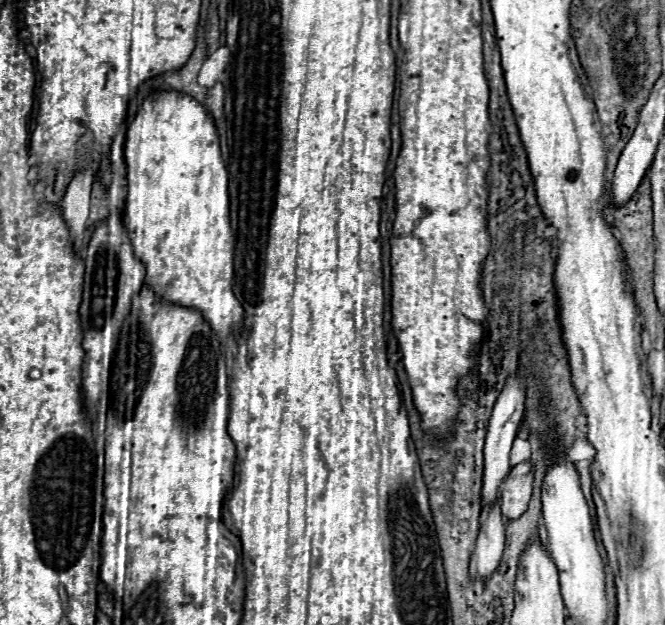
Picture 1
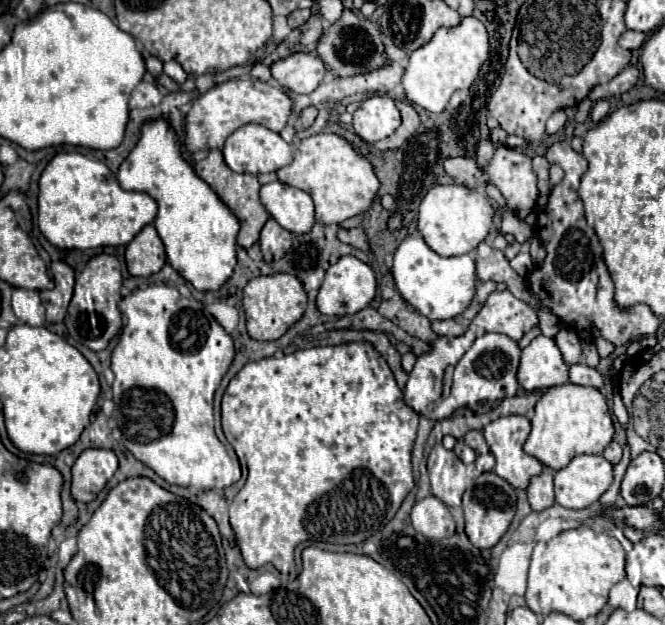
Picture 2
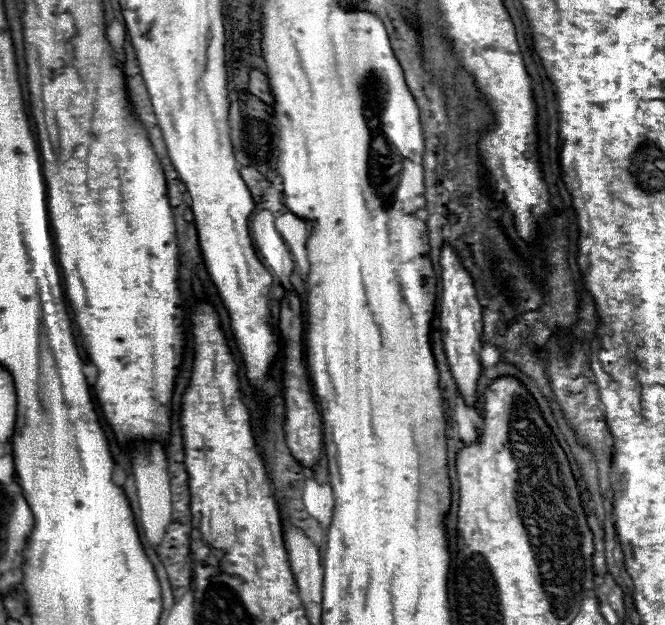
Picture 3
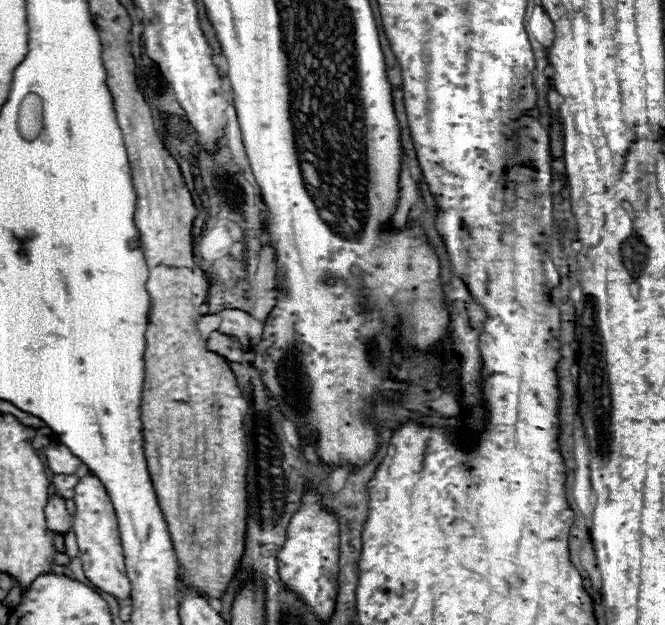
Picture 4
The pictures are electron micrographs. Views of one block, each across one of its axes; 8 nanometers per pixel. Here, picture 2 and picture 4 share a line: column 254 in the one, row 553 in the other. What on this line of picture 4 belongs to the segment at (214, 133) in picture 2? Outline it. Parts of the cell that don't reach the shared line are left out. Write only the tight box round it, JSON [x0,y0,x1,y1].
[72,472,130,600]

